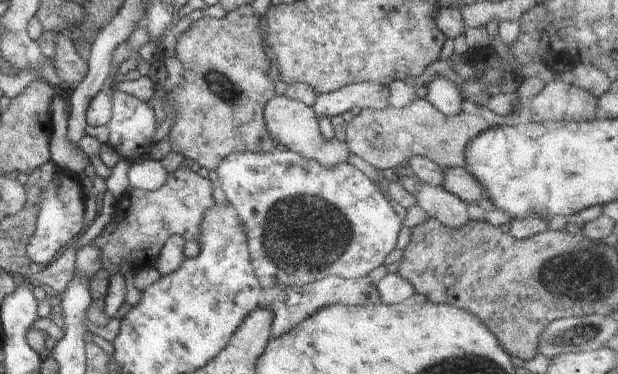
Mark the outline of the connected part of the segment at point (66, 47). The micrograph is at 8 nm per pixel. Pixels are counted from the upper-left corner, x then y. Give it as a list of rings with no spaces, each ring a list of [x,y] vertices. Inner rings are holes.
[[[59,33],[55,48],[57,76],[65,83],[79,83],[88,72],[88,63],[77,53],[72,39]]]

